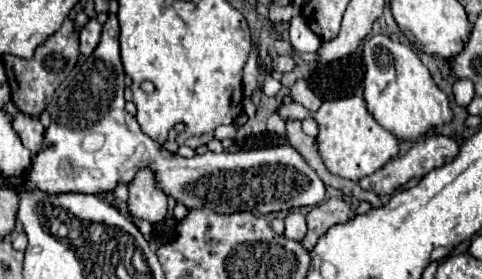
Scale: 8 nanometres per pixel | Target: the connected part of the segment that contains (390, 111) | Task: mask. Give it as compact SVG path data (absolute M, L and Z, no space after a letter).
M372 35L364 41L364 63L366 109L396 139L418 141L436 127L452 121L454 113L448 95L434 83L432 75L410 47L396 43L386 35Z

